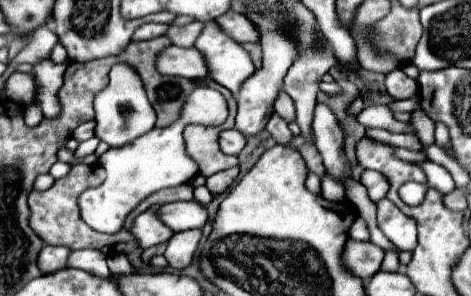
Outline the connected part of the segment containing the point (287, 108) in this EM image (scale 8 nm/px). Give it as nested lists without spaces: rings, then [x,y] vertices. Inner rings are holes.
[[[279,92],[279,96],[275,98],[273,106],[275,106],[275,112],[281,114],[281,118],[285,118],[287,122],[295,120],[295,106],[293,106],[293,102],[291,102],[287,92]]]

